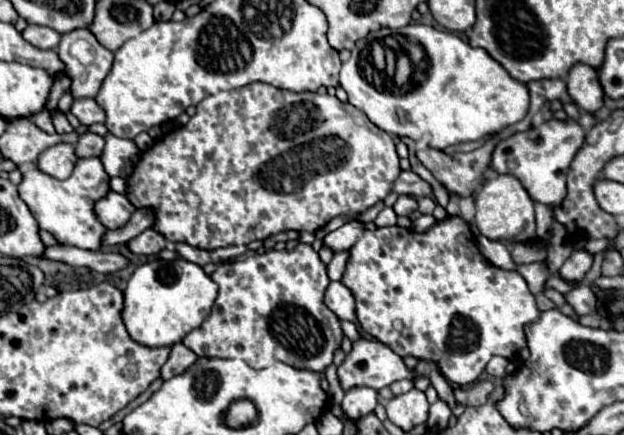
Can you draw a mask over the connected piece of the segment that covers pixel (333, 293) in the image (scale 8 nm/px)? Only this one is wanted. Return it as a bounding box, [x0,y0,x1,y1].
[325,282,357,322]

